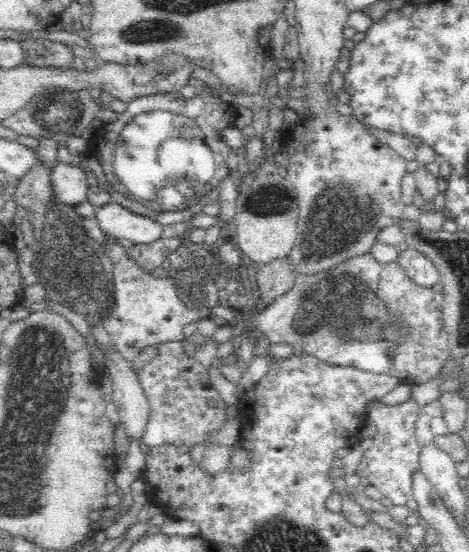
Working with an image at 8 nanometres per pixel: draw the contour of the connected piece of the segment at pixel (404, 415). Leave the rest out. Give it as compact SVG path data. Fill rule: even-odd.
M413 400L403 405L389 406L380 401L367 405L367 420L377 427L377 435L373 437L369 449L363 451L363 459L356 475L365 477L371 486L379 489L384 497L389 497L392 505L407 505L413 498L413 476L422 474L420 467L420 450L422 449L416 437L416 422L421 410Z

